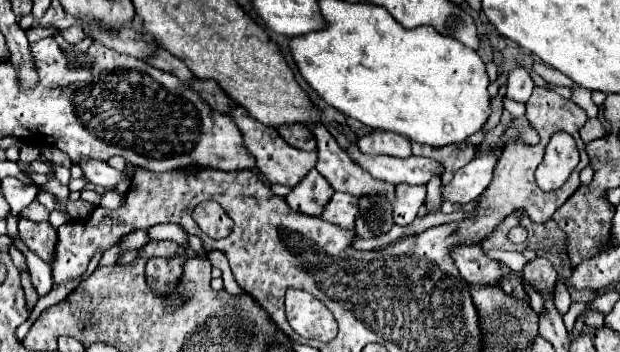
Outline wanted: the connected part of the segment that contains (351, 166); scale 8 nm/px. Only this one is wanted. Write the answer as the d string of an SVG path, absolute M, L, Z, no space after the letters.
M308 124L310 132L316 136L316 152L318 162L316 170L332 184L334 190L346 192L352 196L362 194L384 194L388 202L394 200L394 186L374 180L368 172L364 172L352 158L336 144L332 134L322 124Z

